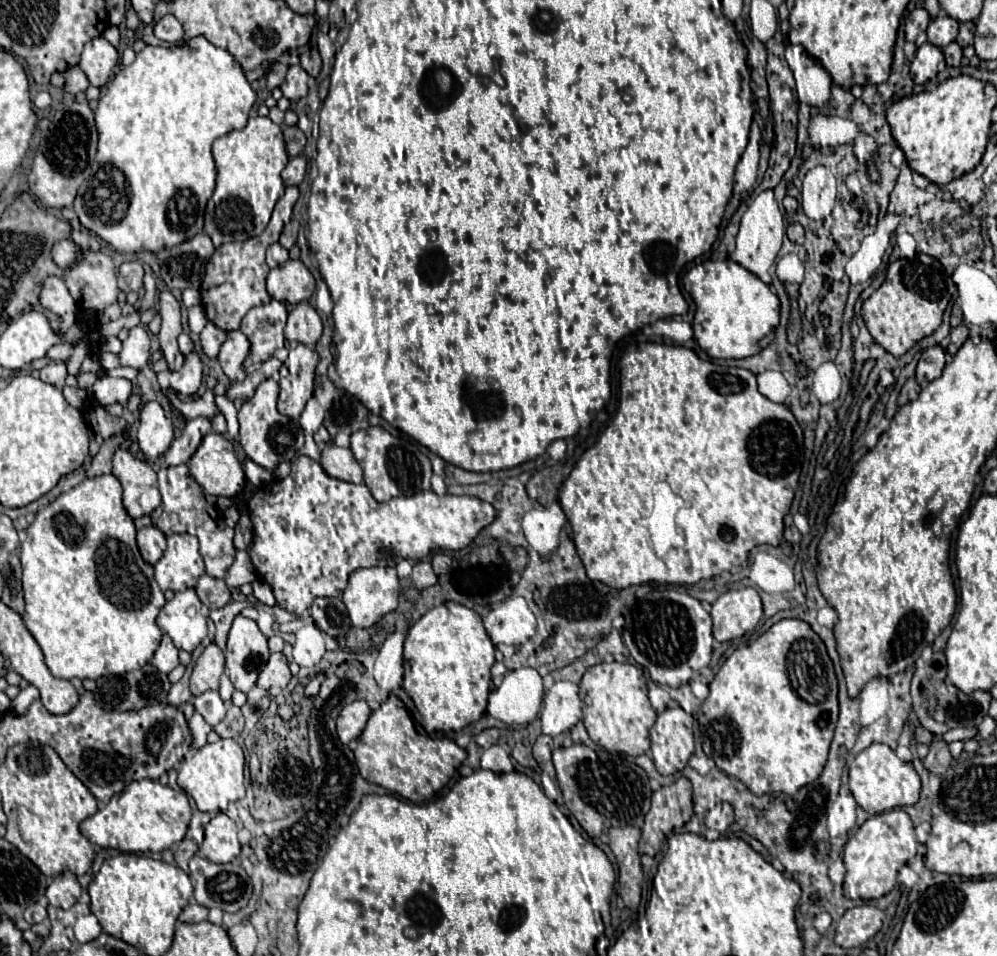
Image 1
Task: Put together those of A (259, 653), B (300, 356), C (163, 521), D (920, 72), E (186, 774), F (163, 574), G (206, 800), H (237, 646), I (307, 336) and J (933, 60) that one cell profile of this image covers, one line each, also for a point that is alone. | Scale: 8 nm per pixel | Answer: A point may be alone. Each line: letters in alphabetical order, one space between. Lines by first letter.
A H
B
C
D J
E G
F
I

